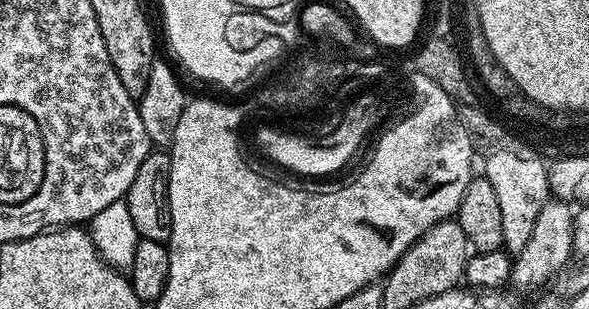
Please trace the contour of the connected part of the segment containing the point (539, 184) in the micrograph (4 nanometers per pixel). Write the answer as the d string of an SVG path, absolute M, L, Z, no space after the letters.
M518 149L505 151L492 150L486 155L482 173L493 184L497 192L497 200L501 207L501 232L503 246L508 251L518 252L525 248L529 235L533 232L533 224L537 224L537 216L541 208L552 197L547 179L548 163L538 153L518 154Z

